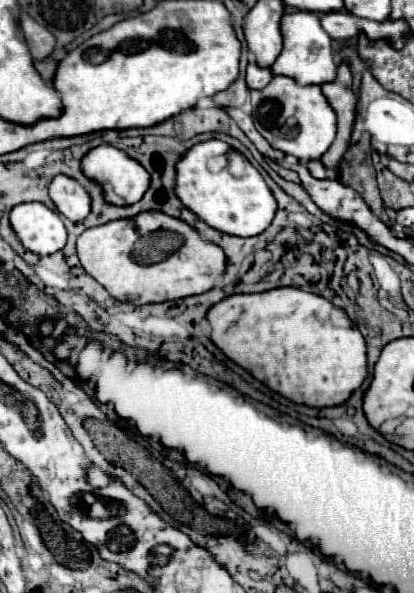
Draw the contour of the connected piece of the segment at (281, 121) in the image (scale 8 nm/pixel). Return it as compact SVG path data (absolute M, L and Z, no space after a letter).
M274 76L262 90L252 90L252 120L268 144L298 160L320 160L336 136L336 114L320 86L298 86L292 78Z

